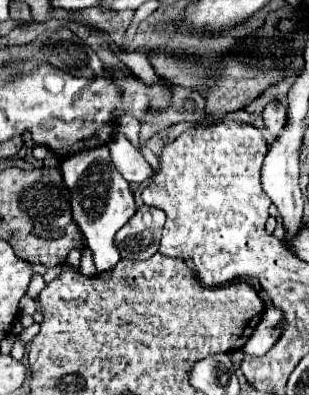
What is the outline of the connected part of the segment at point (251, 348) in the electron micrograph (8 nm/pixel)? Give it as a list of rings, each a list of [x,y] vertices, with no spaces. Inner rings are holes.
[[[268,307],[262,315],[262,321],[258,323],[254,335],[248,339],[248,343],[244,345],[244,353],[248,355],[264,355],[272,345],[274,341],[278,339],[278,323],[282,323],[282,313],[274,307]]]

